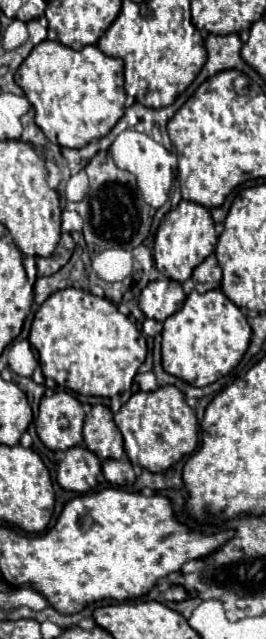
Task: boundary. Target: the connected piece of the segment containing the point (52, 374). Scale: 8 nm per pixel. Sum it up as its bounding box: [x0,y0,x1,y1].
[29,287,147,397]

